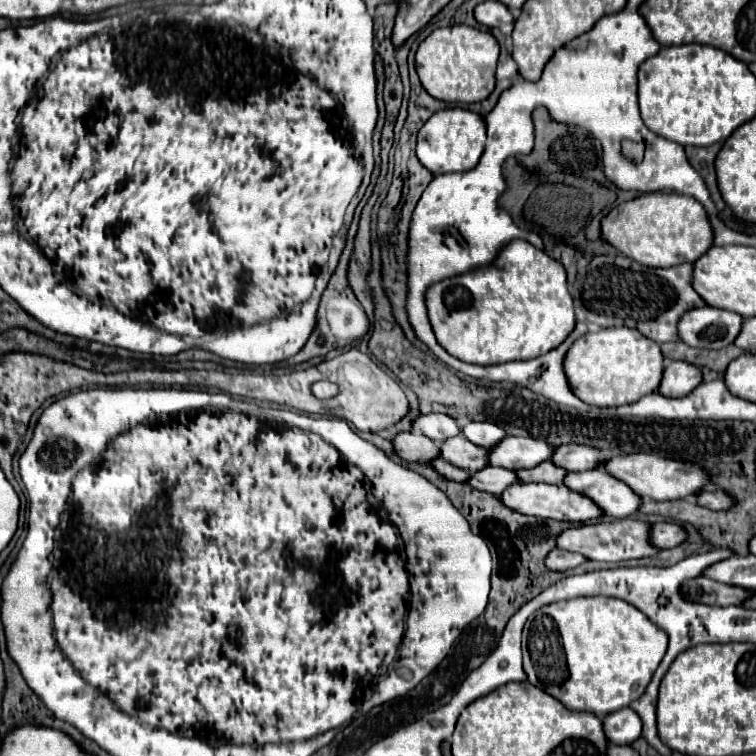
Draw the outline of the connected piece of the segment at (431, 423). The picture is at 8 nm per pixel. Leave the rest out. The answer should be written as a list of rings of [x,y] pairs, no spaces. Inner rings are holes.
[[[427,413],[427,415],[419,415],[415,421],[413,421],[413,431],[419,431],[423,433],[425,437],[433,439],[435,445],[443,443],[445,439],[449,437],[455,437],[459,435],[459,427],[455,423],[453,417],[449,415],[443,415],[443,413]]]

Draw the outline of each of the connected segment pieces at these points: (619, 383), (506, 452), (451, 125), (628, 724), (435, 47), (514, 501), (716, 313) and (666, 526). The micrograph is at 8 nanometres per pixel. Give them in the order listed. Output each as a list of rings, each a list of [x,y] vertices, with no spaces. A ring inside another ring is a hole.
[[[607,327],[597,333],[585,333],[565,353],[563,371],[577,397],[595,407],[617,407],[639,401],[659,387],[663,375],[663,355],[655,341],[643,337],[637,329]]]
[[[505,437],[499,445],[491,449],[491,465],[505,469],[527,469],[535,467],[541,461],[551,459],[553,449],[539,439],[523,439],[523,437]]]
[[[461,107],[441,109],[433,113],[425,121],[425,125],[419,129],[419,135],[417,135],[417,157],[421,165],[427,167],[433,175],[473,169],[479,163],[483,147],[485,147],[483,117],[469,109],[461,109]]]
[[[629,707],[609,713],[603,719],[603,731],[607,741],[615,745],[631,745],[641,735],[641,721]]]
[[[467,25],[435,29],[417,49],[417,73],[425,91],[447,103],[477,103],[495,89],[495,67],[499,45],[487,31],[477,31]]]
[[[519,483],[519,485],[511,485],[511,489],[507,489],[507,493],[501,493],[499,499],[503,501],[503,505],[507,505],[509,509],[515,509],[517,513],[523,515],[533,515],[533,517],[541,517],[541,519],[555,519],[555,521],[591,521],[601,517],[601,509],[587,499],[585,495],[579,495],[571,489],[565,489],[563,485],[535,485],[535,483]]]
[[[697,307],[679,319],[679,339],[689,347],[723,349],[739,335],[743,317],[723,309]]]
[[[653,523],[651,525],[651,545],[659,549],[671,549],[685,541],[685,531],[675,523]]]

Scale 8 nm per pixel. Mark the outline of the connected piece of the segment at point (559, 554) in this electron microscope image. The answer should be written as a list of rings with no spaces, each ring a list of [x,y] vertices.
[[[553,549],[545,557],[545,567],[551,571],[567,571],[581,563],[583,563],[583,557],[579,553],[571,553],[571,551],[563,551],[563,549]]]

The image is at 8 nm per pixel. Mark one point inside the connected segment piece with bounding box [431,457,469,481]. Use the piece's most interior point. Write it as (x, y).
(442, 467)

